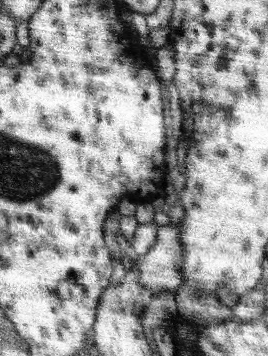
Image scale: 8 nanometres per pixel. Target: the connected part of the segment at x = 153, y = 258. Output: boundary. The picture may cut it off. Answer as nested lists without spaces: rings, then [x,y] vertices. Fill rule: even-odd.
[[[180,224],[161,225],[159,241],[147,255],[135,261],[142,273],[145,289],[151,296],[162,295],[166,291],[175,294],[181,287],[182,245],[179,237]]]

